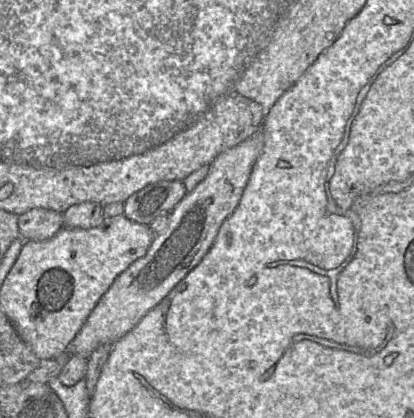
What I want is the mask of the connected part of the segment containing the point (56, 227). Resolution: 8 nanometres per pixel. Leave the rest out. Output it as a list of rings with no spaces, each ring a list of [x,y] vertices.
[[[34,208],[18,216],[18,227],[24,240],[48,240],[63,228],[63,214]]]

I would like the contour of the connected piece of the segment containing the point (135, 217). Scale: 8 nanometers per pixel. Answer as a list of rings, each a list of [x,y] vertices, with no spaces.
[[[180,180],[152,183],[123,202],[123,215],[133,222],[149,225],[159,215],[170,213],[186,194],[184,183]]]

